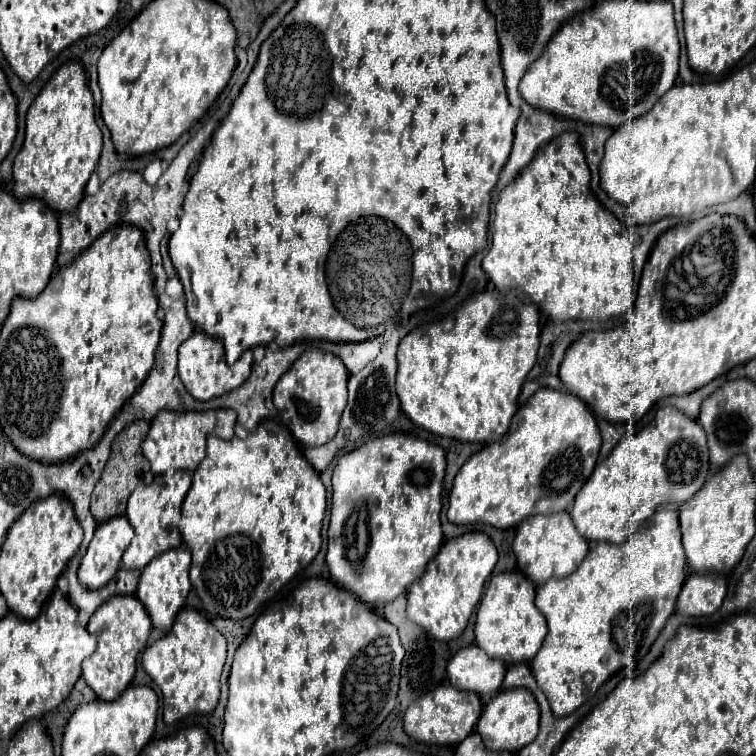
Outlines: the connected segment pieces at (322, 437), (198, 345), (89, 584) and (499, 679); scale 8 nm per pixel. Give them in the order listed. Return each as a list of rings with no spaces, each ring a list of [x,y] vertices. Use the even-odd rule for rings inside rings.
[[[319,349],[307,351],[275,385],[273,403],[279,411],[281,423],[293,433],[297,443],[323,445],[327,443],[339,425],[339,417],[347,405],[347,379],[349,373],[343,367],[343,361],[333,353],[323,353]],[[303,389],[303,395],[299,393]]]
[[[195,331],[181,347],[179,347],[179,377],[185,385],[185,389],[197,399],[197,401],[209,401],[213,397],[225,395],[237,387],[241,387],[247,377],[251,375],[251,365],[253,365],[253,351],[245,351],[239,361],[229,367],[223,355],[223,345],[217,337],[211,337],[203,331]]]
[[[115,517],[101,523],[87,547],[85,557],[81,559],[79,581],[87,589],[99,589],[107,585],[115,577],[131,539],[133,527],[127,517]]]
[[[477,645],[463,647],[447,665],[449,681],[463,691],[475,691],[477,695],[497,693],[505,679],[505,671],[505,661],[489,657]]]

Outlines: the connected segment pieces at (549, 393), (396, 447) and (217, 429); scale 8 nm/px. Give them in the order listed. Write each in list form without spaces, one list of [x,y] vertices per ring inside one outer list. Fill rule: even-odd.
[[[551,387],[539,389],[527,405],[519,411],[519,425],[511,429],[505,439],[491,443],[471,455],[465,465],[459,469],[453,489],[449,495],[447,517],[451,523],[487,523],[497,529],[517,527],[525,517],[531,515],[549,515],[565,511],[567,505],[575,499],[579,489],[585,485],[593,473],[597,455],[601,447],[601,435],[597,431],[597,421],[591,409],[577,395],[563,393]]]
[[[407,433],[375,437],[339,457],[333,471],[333,503],[327,531],[327,567],[339,587],[355,593],[367,605],[391,603],[417,579],[443,543],[439,523],[445,477],[445,451]]]
[[[217,409],[217,411],[161,411],[149,429],[147,439],[143,441],[143,453],[151,463],[153,475],[163,475],[169,469],[185,469],[195,471],[195,467],[205,457],[205,441],[207,435],[217,435],[219,439],[233,439],[235,427],[235,411],[233,409]]]

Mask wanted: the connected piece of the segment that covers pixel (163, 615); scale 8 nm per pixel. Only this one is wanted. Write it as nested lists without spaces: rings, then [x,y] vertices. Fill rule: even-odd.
[[[177,547],[177,549],[171,549],[167,553],[157,555],[141,571],[139,587],[137,587],[137,599],[145,605],[149,617],[153,621],[153,627],[157,627],[161,631],[169,631],[171,629],[171,625],[175,621],[175,615],[183,609],[187,593],[191,589],[189,567],[191,567],[191,551],[187,547]]]

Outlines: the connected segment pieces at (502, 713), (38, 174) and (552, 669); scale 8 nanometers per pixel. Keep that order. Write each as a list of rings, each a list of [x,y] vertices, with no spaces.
[[[505,689],[499,691],[483,709],[479,723],[477,723],[477,733],[483,737],[483,743],[487,749],[495,751],[519,751],[535,735],[539,733],[539,705],[531,691],[527,689]]]
[[[67,61],[51,75],[29,107],[25,143],[13,163],[13,195],[17,199],[43,199],[55,211],[75,211],[99,155],[101,131],[95,123],[87,73],[79,61]]]
[[[659,507],[647,521],[641,523],[639,531],[623,545],[595,543],[579,569],[565,579],[549,579],[537,589],[537,609],[547,617],[549,633],[531,661],[535,669],[535,681],[551,703],[551,711],[557,717],[571,715],[579,709],[617,669],[625,667],[633,659],[641,659],[659,631],[665,627],[667,617],[675,611],[675,599],[685,581],[685,555],[679,531],[679,507]]]

